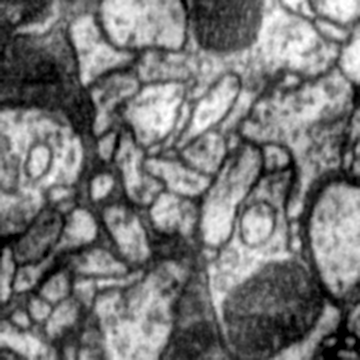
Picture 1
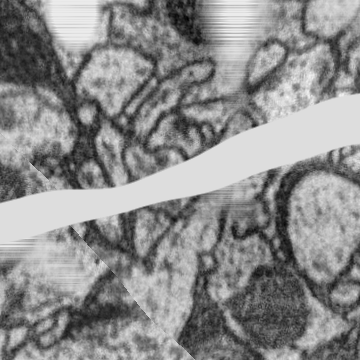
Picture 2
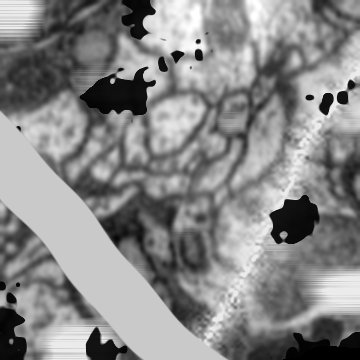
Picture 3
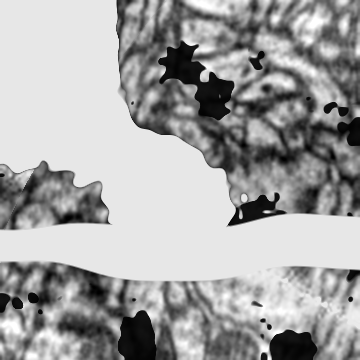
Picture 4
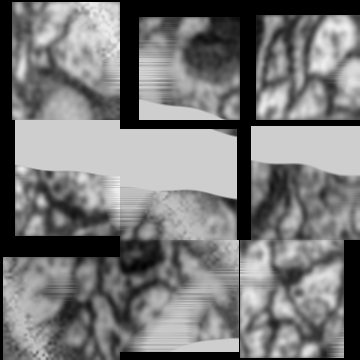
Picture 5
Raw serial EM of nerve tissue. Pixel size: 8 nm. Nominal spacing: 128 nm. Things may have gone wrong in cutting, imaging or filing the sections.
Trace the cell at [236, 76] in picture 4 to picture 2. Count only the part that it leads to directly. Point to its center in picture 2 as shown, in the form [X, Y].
[112, 76]

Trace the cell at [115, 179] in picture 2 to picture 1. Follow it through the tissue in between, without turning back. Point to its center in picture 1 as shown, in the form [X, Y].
[139, 188]

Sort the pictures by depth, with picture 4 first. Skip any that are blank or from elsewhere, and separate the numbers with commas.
4, 5, 3, 1, 2

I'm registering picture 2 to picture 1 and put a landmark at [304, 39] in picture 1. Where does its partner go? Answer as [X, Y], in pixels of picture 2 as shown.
[284, 7]

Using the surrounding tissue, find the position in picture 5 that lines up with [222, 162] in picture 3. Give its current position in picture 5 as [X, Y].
[54, 207]

